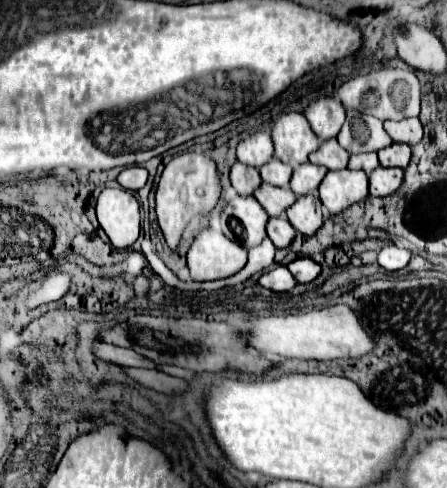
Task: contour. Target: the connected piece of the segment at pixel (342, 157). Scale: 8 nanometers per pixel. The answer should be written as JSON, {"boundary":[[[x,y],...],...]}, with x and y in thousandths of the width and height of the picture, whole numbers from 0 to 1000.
{"boundary":[[[743,283],[743,287],[729,287],[702,311],[702,320],[694,324],[694,332],[729,340],[734,348],[770,348],[779,340],[779,324],[783,324],[783,316],[770,303],[761,303],[761,295],[756,295],[752,283]]]}

